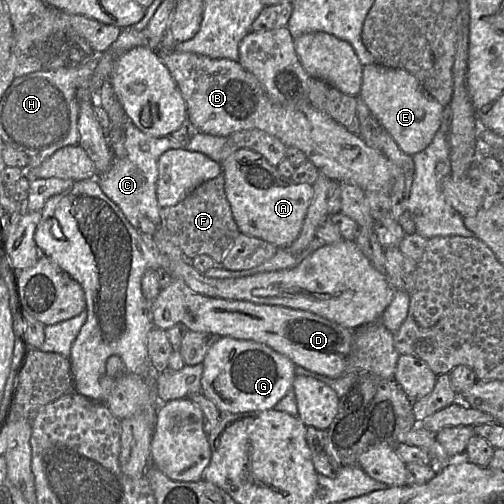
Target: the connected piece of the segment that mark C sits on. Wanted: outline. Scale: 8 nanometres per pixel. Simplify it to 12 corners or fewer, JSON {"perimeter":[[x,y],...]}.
{"perimeter":[[110,80],[100,89],[110,121],[123,123],[125,158],[97,174],[107,197],[140,232],[159,226],[158,159],[185,148],[128,118]]}

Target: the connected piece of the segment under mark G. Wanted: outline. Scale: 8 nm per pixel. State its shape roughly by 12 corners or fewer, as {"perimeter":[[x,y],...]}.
{"perimeter":[[221,337],[202,392],[223,413],[272,409],[296,365],[252,340]]}

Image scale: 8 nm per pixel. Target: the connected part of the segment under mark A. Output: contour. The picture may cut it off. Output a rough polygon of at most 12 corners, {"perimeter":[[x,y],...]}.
{"perimeter":[[242,148],[222,163],[241,233],[286,248],[313,185]]}

